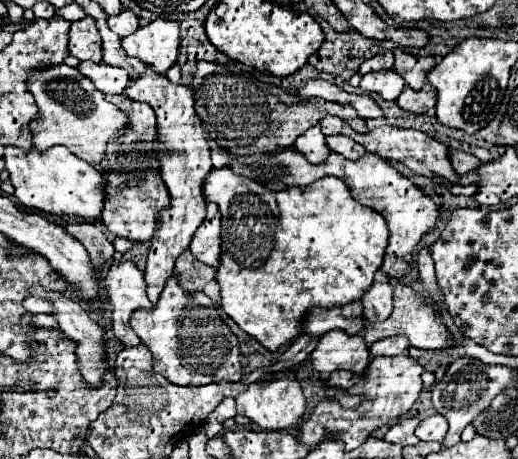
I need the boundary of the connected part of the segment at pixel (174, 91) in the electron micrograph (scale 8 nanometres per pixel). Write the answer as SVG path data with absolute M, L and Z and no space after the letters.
M147 65L147 73L143 73L143 77L129 81L125 95L129 99L149 103L157 113L159 141L161 141L161 145L157 147L159 151L157 155L161 161L161 177L171 195L171 205L161 211L157 231L149 241L145 281L147 281L147 297L151 299L151 303L155 303L165 287L165 281L173 275L175 259L189 247L193 233L197 231L197 227L205 217L207 201L203 197L203 181L213 167L211 167L209 143L207 137L203 135L201 119L193 109L193 93L189 87L171 83L165 75L155 73L155 69Z

